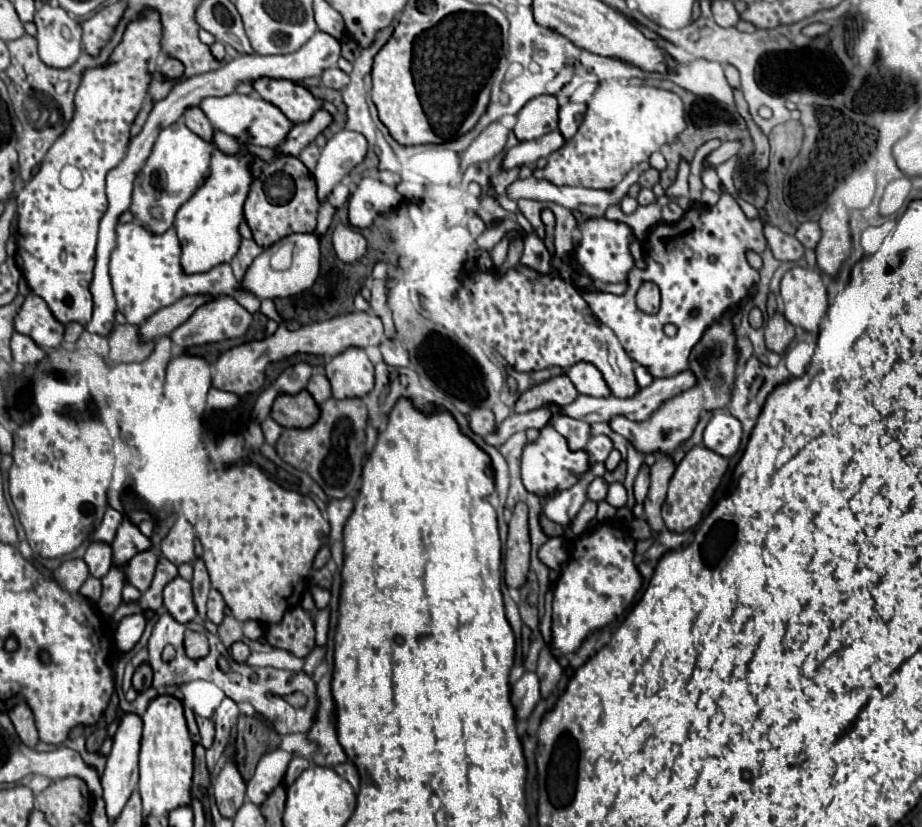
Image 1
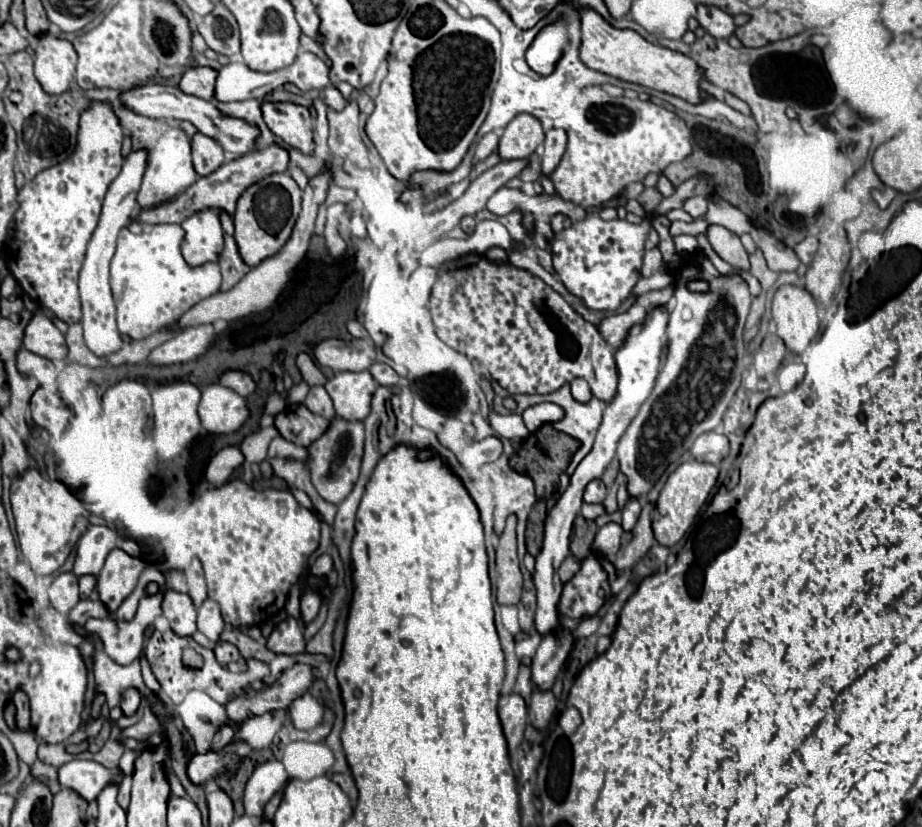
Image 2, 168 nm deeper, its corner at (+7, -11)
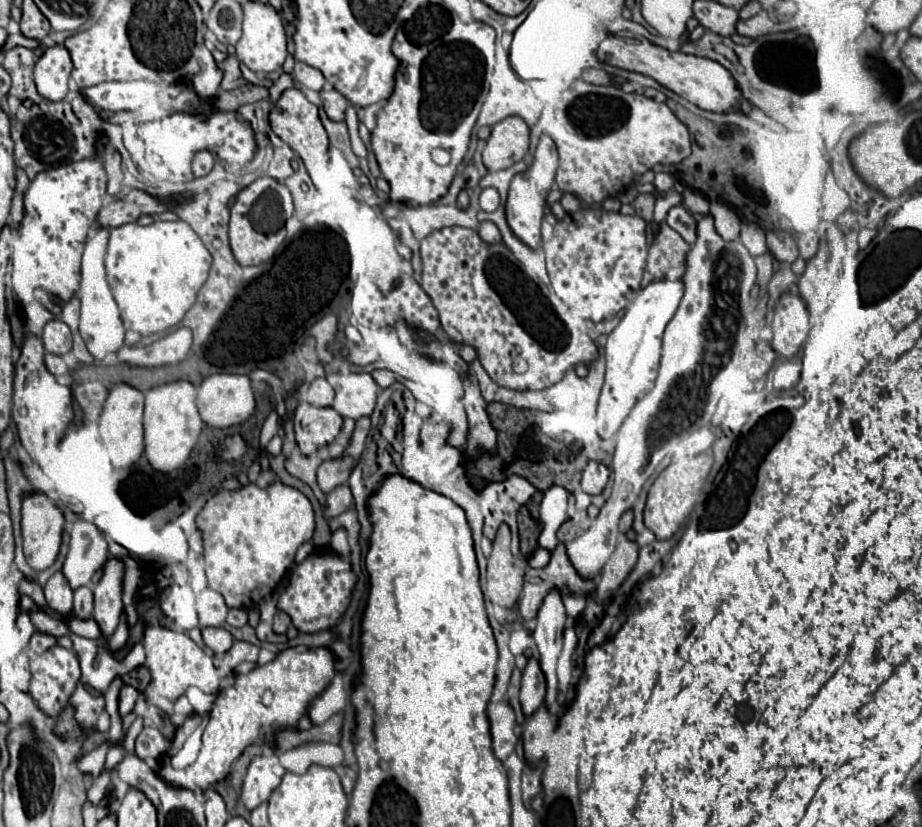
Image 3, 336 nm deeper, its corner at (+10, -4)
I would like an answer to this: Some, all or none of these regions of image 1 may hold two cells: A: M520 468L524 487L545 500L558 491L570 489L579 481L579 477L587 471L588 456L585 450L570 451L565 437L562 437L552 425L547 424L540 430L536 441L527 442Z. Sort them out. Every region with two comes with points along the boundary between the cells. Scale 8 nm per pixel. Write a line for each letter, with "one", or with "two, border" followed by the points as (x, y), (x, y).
A: one

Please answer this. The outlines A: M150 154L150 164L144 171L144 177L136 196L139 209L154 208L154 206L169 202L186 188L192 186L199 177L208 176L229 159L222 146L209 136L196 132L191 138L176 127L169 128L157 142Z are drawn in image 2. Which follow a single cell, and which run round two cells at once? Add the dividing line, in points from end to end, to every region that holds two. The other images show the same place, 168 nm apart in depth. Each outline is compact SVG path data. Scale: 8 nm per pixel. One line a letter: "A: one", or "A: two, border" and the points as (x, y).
A: two, border (190, 138), (192, 164), (199, 176)

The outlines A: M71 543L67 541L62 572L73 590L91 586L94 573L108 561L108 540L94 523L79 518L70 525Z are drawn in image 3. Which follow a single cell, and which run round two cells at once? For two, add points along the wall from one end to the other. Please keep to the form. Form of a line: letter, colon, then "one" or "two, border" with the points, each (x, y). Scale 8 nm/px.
A: one

